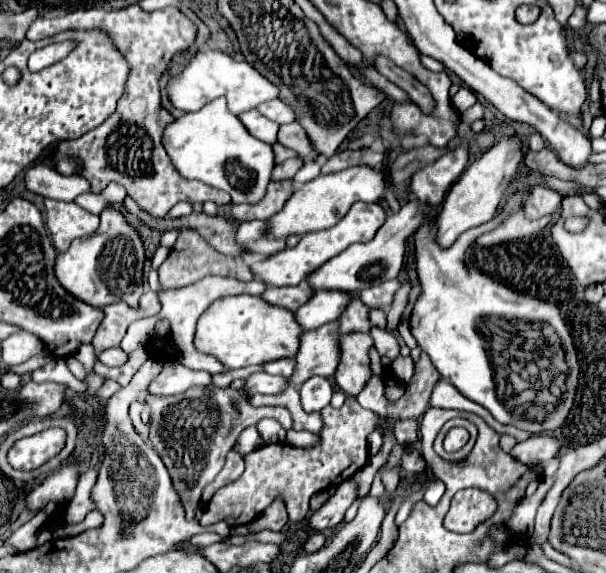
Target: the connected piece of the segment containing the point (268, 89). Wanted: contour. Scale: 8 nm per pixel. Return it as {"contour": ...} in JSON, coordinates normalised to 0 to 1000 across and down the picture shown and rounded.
{"contour":[[[332,86],[309,110],[302,110],[302,117],[292,131],[285,131],[279,138],[276,166],[279,166],[282,183],[299,190],[299,194],[325,194],[325,187],[335,187],[345,173],[371,169],[375,190],[384,201],[394,201],[398,194],[411,194],[437,176],[457,173],[457,152],[450,145],[444,145],[411,110],[404,110],[404,106],[394,110],[368,89]]]}

